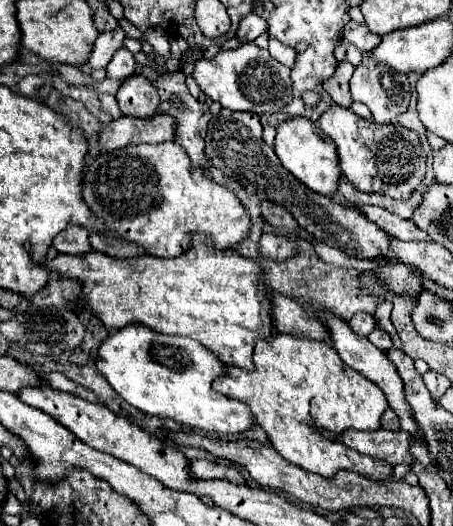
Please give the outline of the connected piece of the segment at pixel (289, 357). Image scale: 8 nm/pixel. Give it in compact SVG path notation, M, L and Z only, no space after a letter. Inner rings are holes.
M274 334L270 340L256 342L254 366L254 372L230 366L228 374L214 380L212 386L216 392L252 408L256 424L264 428L272 448L280 456L290 464L324 478L332 478L338 470L350 470L376 482L392 480L392 466L388 462L356 454L340 440L312 434L312 426L334 434L342 434L346 430L378 430L382 414L388 410L382 390L360 372L346 366L334 348L316 340Z

